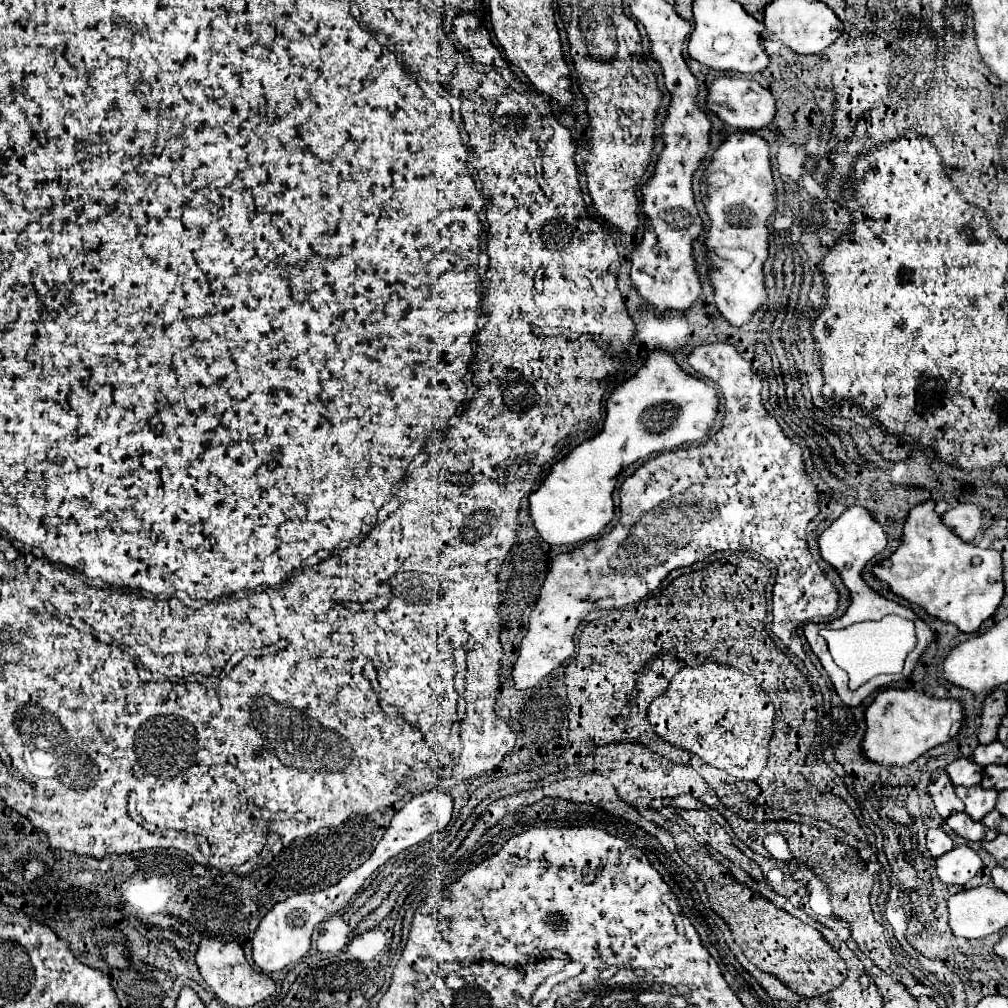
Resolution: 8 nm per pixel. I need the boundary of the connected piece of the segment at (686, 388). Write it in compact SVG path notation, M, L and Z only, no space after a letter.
M649 351L645 365L607 399L603 431L557 461L543 485L529 495L531 519L543 541L571 545L599 535L615 515L613 489L617 475L651 453L701 441L713 427L717 407L719 397L711 385L685 373L667 351Z

